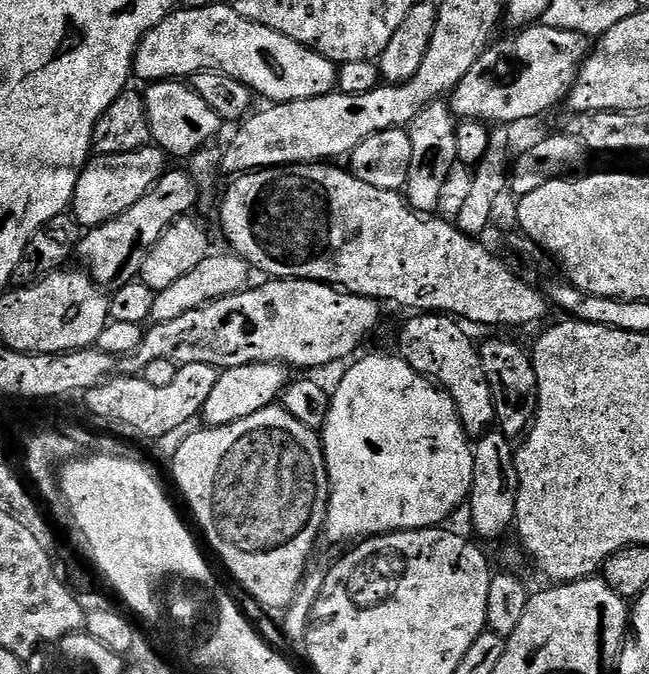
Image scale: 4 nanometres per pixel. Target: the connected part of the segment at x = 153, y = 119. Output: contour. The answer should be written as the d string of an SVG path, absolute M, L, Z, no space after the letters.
M157 80L147 85L142 95L146 102L146 114L155 147L161 148L169 157L193 156L205 144L213 143L220 132L222 121L187 83L180 80Z

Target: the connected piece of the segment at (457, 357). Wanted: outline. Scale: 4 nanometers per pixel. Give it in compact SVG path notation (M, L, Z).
M412 314L404 324L400 332L399 355L403 356L405 362L414 369L419 376L426 376L429 380L440 385L460 415L460 421L469 437L479 438L495 425L494 398L490 394L490 382L486 382L486 370L482 370L482 358L477 341L472 341L453 317L447 314Z

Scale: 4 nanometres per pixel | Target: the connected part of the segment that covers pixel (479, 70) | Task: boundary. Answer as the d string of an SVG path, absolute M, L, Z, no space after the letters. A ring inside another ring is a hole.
M539 22L525 26L505 40L489 44L470 66L470 74L450 93L453 116L461 121L479 120L492 126L515 126L519 120L532 120L563 101L586 55L585 37L554 30Z

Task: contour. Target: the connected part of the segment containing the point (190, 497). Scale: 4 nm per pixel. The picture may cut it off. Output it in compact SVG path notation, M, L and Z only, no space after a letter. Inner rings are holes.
M273 406L263 408L250 418L242 418L238 422L230 422L226 426L210 428L201 426L197 432L190 434L186 442L178 449L170 460L172 466L172 476L176 479L176 484L180 487L180 492L184 495L184 500L188 503L190 511L196 515L196 520L200 523L200 528L204 531L204 536L208 539L208 544L220 555L222 563L228 567L228 572L261 604L264 608L269 608L277 614L283 613L296 601L296 595L300 593L300 586L306 579L309 571L308 559L312 556L312 551L316 548L316 539L321 539L324 532L324 519L328 513L328 471L324 461L324 446L317 429L302 426L294 414L290 414L283 406Z

